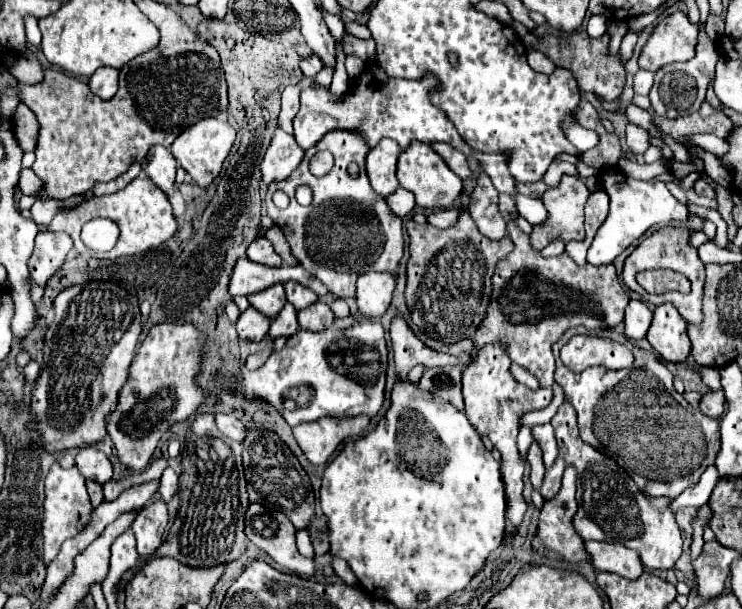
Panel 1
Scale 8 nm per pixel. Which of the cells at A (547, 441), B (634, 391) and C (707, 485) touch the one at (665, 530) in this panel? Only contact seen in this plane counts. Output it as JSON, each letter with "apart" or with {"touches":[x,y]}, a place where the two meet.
{"A":{"touches":[557,445]},"B":{"touches":[611,456]},"C":{"touches":[671,507]}}

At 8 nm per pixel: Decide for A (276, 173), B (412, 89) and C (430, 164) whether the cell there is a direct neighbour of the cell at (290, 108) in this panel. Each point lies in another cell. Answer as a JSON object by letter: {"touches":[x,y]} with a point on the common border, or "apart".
{"A":{"touches":[285,130]},"B":{"touches":[297,110]},"C":"apart"}

